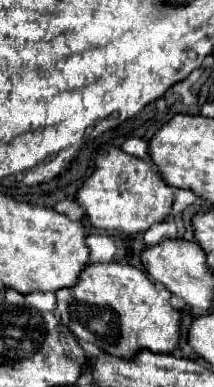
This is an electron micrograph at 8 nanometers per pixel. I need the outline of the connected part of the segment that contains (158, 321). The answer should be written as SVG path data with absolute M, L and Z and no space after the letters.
M99 263L83 269L79 283L57 293L57 313L77 339L97 345L111 357L131 359L141 349L173 353L181 337L181 313L169 303L171 291L157 287L143 271L121 263Z

